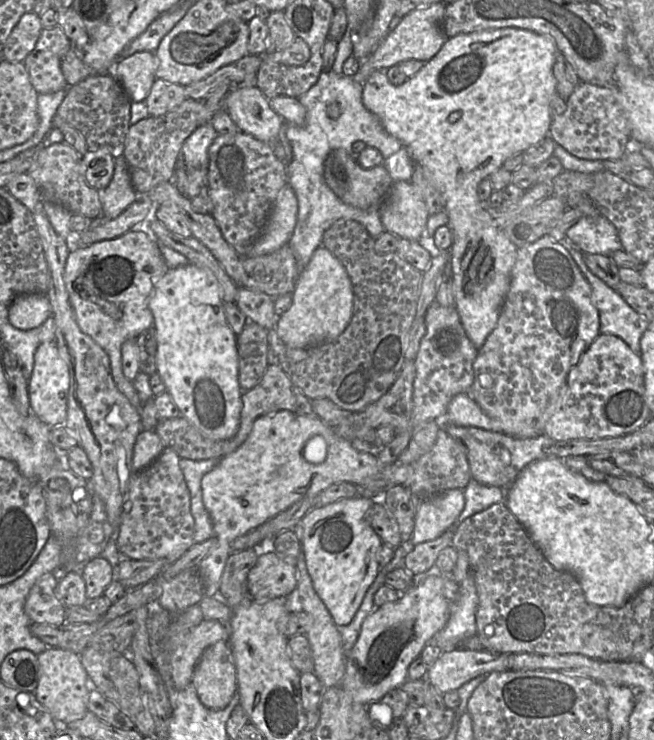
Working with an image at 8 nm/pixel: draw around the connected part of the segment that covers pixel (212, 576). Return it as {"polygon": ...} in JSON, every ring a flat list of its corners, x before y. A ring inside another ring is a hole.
{"polygon":[[281,410,258,417,244,443,234,452,221,458,215,468,206,473,201,480,203,504,212,520,213,537,216,539,215,548,201,560,196,569,203,581,205,596,218,597,221,576,231,554,231,543,236,538,252,531,302,499,318,497,323,490,336,482,344,481,359,485,368,478,384,478,387,483,385,491,389,490,390,485,405,484,404,471,399,467,384,466,376,456,356,450,351,441,337,435,317,415,305,416],[316,436,322,437,327,445,326,457,320,464,306,461,302,454,306,443]]}

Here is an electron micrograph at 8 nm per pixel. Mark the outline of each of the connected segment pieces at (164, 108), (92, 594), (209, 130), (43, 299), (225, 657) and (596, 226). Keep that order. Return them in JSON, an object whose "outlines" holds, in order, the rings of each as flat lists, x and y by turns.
{"outlines":[[[156,77,144,101,150,116,161,116,178,107,185,99,183,85]],[[101,556,83,564,80,572,85,580,86,595,89,600,104,595,107,586,115,579,115,568]],[[210,122,197,127,189,135,181,149,186,168,208,168,208,149,217,136,218,132]],[[31,293,16,297,8,306,8,319,20,330,38,328,51,316,46,293]],[[218,641,203,652,191,682,206,707,222,710,230,703,236,691,237,673,229,641]],[[602,215,581,217,567,230,565,241,588,254,610,256,614,251,623,250,616,228]]]}

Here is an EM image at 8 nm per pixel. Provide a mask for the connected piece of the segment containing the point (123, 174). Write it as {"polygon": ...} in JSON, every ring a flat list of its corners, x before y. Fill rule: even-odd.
{"polygon":[[123,156,115,158,113,177,106,188,100,191,102,216,105,219,117,218,138,194,136,193,127,162]]}

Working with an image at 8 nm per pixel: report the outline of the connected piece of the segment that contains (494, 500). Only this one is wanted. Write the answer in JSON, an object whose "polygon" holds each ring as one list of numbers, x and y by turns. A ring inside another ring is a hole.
{"polygon":[[471,478,466,488,463,489,463,492,465,506,457,518,457,523,459,523,459,525,467,518,488,509,492,505,502,502,505,503,506,490,481,484,473,478]]}

